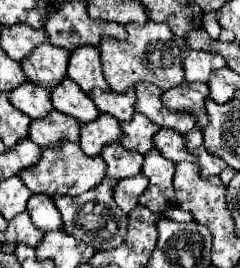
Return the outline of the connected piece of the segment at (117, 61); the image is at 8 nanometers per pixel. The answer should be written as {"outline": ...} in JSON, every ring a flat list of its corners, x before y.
{"outline":[[149,21,143,27,131,23,127,25,127,41,115,41,111,37,103,39,99,51,103,55,107,83,115,93,127,93,131,87,139,83,153,83,159,89,167,91,171,87,179,87,185,81,185,71,181,63,181,51,175,43,175,37,167,23]]}

